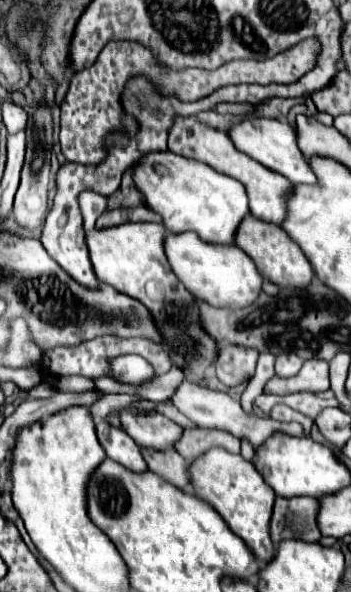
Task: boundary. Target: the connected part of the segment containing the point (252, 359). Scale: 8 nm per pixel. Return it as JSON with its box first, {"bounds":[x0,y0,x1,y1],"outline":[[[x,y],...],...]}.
{"bounds":[216,344,258,386],"outline":[[[228,344],[220,348],[216,358],[216,376],[226,386],[236,386],[246,378],[252,378],[258,360],[258,350]]]}

